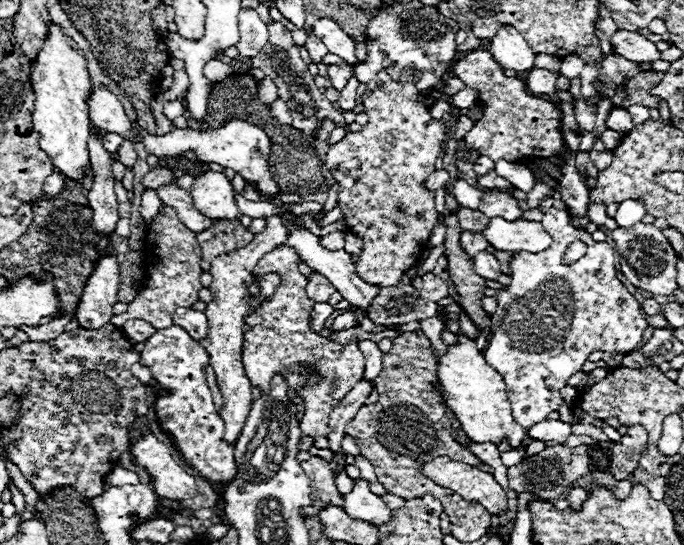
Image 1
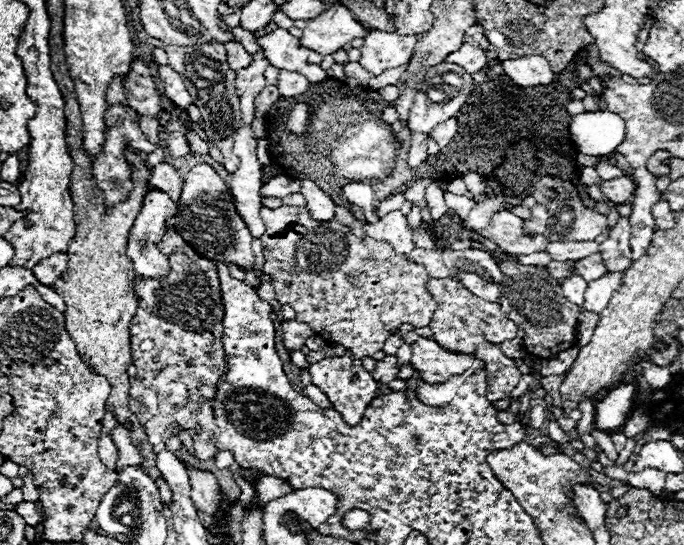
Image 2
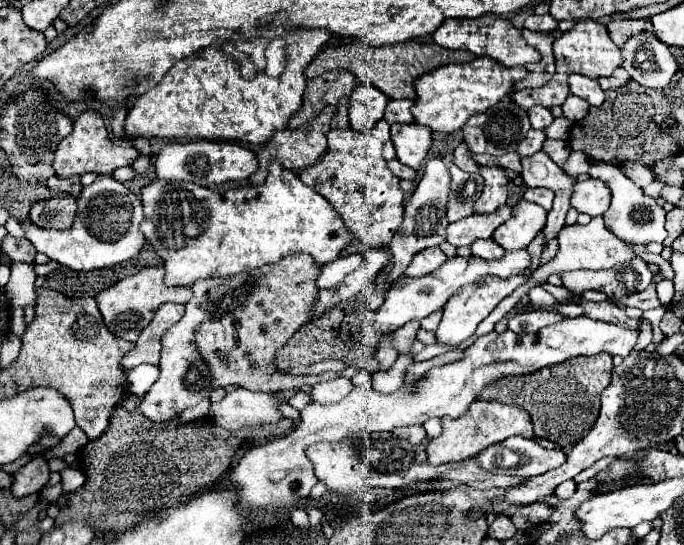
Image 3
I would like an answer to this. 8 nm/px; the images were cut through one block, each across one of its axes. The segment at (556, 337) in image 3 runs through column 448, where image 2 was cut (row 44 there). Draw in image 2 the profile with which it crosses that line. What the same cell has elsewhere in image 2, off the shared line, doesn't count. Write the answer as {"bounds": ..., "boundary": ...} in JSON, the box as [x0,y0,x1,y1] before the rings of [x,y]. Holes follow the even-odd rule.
{"bounds":[360,30,416,74],"boundary":[[[372,30],[360,48],[360,66],[372,74],[382,74],[388,68],[410,62],[416,46],[416,36],[400,36],[396,32]]]}

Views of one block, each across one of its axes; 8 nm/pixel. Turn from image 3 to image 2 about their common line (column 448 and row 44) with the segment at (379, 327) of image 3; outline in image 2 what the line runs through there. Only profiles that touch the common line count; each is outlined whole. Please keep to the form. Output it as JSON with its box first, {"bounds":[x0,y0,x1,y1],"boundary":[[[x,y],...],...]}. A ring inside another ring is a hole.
{"bounds":[258,28,326,84],"boundary":[[[276,28],[270,34],[264,34],[258,38],[258,44],[264,48],[264,54],[268,62],[280,70],[300,72],[308,78],[308,82],[316,84],[326,78],[326,72],[318,64],[306,62],[308,50],[298,46],[298,38],[288,34],[284,28]]]}

